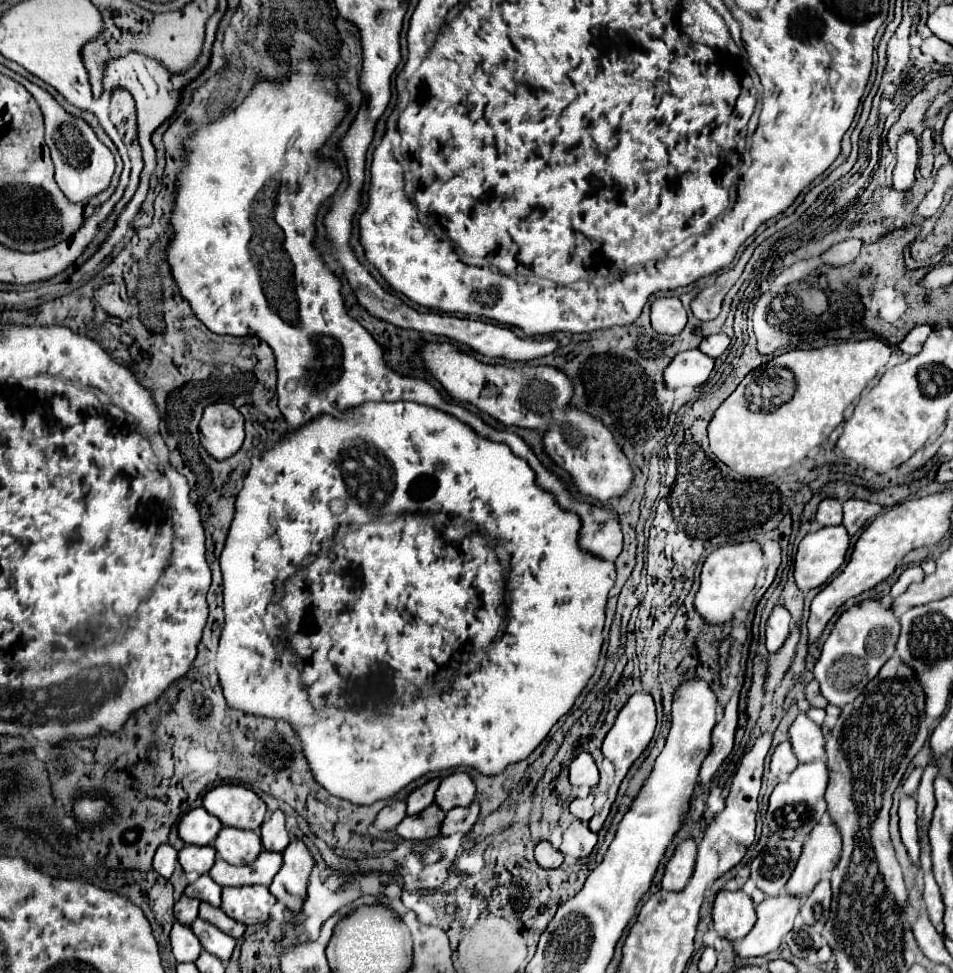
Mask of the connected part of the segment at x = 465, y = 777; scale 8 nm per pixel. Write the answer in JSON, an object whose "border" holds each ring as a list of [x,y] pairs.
{"border":[[[453,772],[441,780],[435,792],[435,802],[441,804],[445,812],[455,806],[469,806],[475,798],[475,782],[467,772]]]}

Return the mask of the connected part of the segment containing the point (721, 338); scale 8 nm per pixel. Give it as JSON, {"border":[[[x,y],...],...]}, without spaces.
{"border":[[[713,334],[709,338],[705,338],[701,344],[699,344],[699,350],[711,358],[719,358],[727,346],[729,346],[729,336],[727,334]]]}

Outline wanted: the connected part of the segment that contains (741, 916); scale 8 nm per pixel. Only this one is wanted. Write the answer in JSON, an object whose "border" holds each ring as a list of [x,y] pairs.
{"border":[[[723,890],[713,904],[713,926],[721,938],[739,940],[751,932],[755,924],[753,900],[743,890]]]}

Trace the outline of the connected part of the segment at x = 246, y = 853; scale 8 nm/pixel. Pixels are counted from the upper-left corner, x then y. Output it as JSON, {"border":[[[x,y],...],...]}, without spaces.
{"border":[[[221,828],[213,842],[217,854],[229,864],[251,864],[263,850],[257,830]]]}

